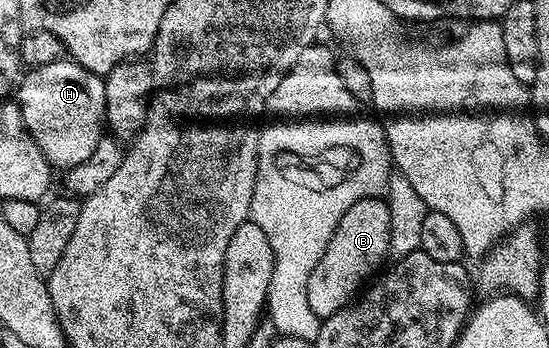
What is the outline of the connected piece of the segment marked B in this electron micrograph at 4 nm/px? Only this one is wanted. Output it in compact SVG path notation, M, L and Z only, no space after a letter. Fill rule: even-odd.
M386 200L355 201L355 205L339 217L339 225L335 225L335 233L331 233L331 241L327 241L327 249L323 257L319 257L319 265L315 265L315 269L311 269L311 277L307 277L307 305L311 305L311 313L323 321L354 302L367 281L382 270L381 262L390 258L390 245L391 216Z

